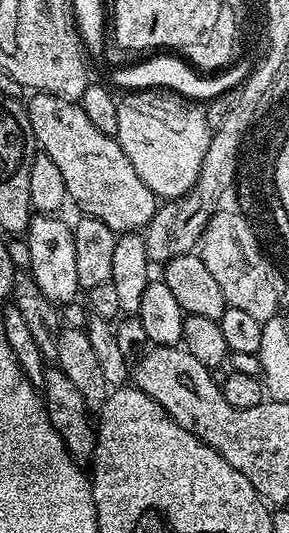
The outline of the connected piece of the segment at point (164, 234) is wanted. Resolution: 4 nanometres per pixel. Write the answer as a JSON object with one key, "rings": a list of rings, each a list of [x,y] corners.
{"rings":[[[230,141],[225,144],[225,149],[214,145],[206,151],[206,159],[202,161],[202,171],[194,183],[194,187],[184,197],[165,200],[157,204],[154,215],[150,223],[144,226],[142,236],[146,243],[146,255],[149,262],[163,263],[170,259],[178,259],[178,255],[186,255],[193,252],[199,246],[200,237],[204,234],[204,229],[208,225],[208,220],[216,214],[217,209],[221,208],[224,192],[231,190],[236,183],[236,160],[238,159],[239,149]]]}

